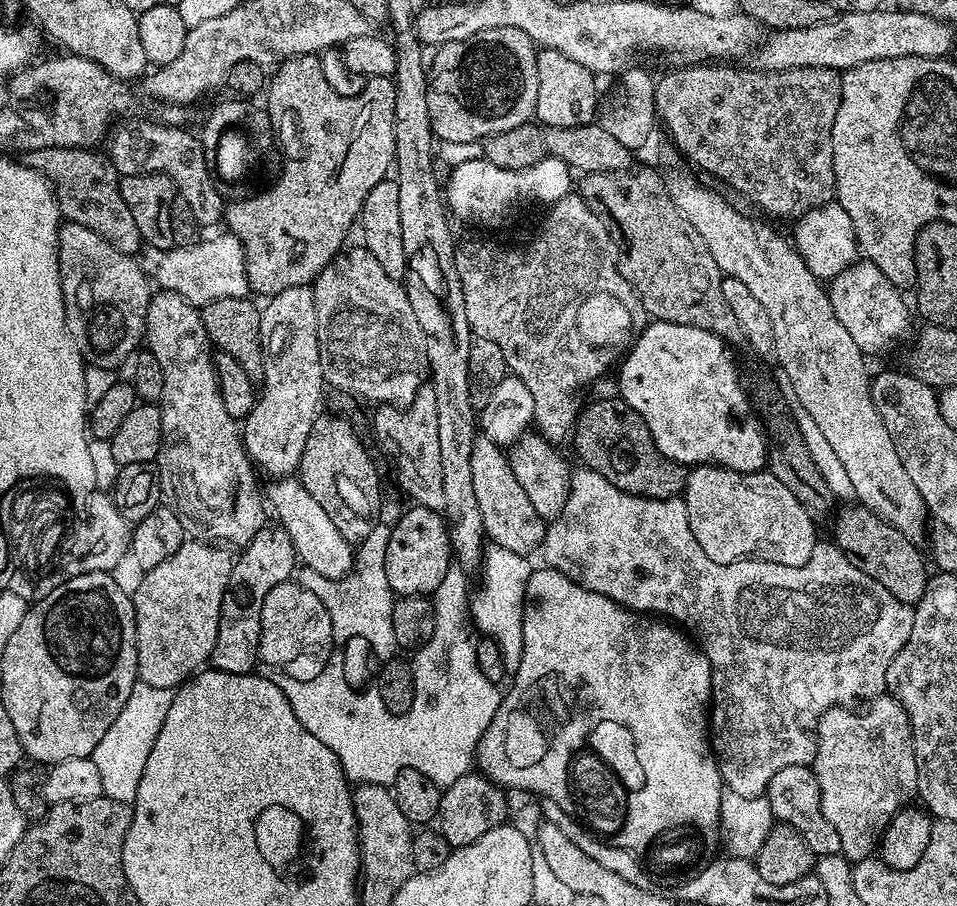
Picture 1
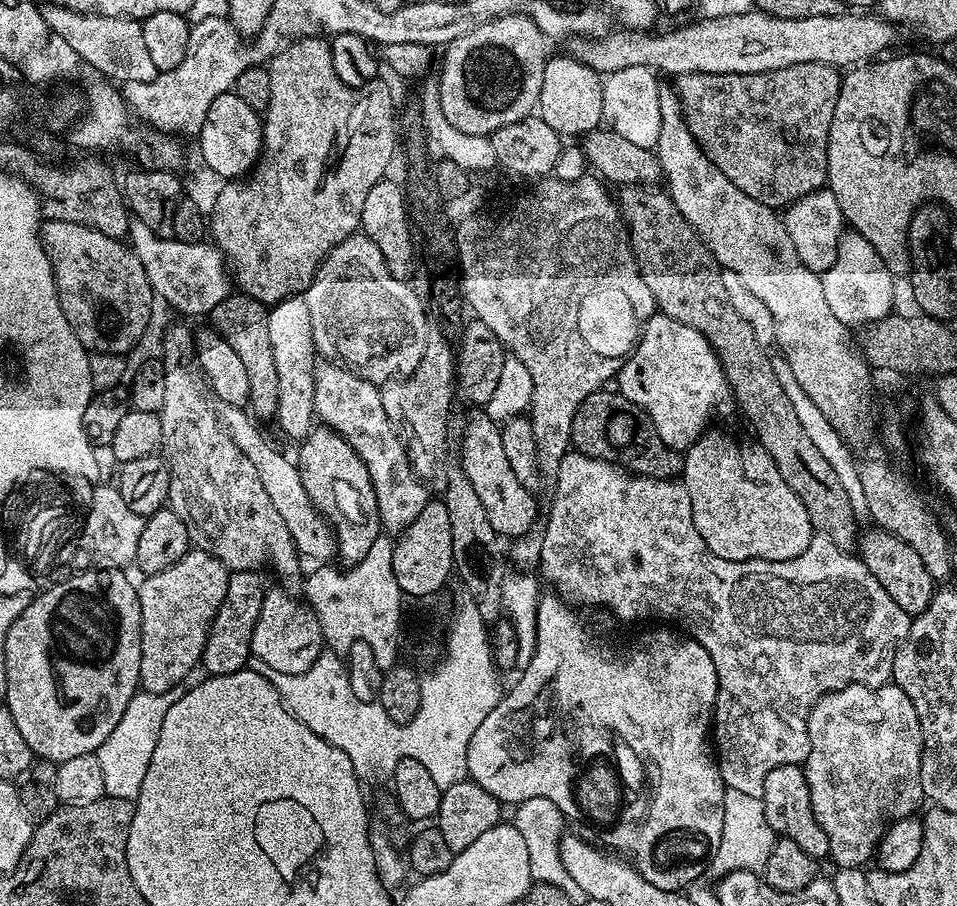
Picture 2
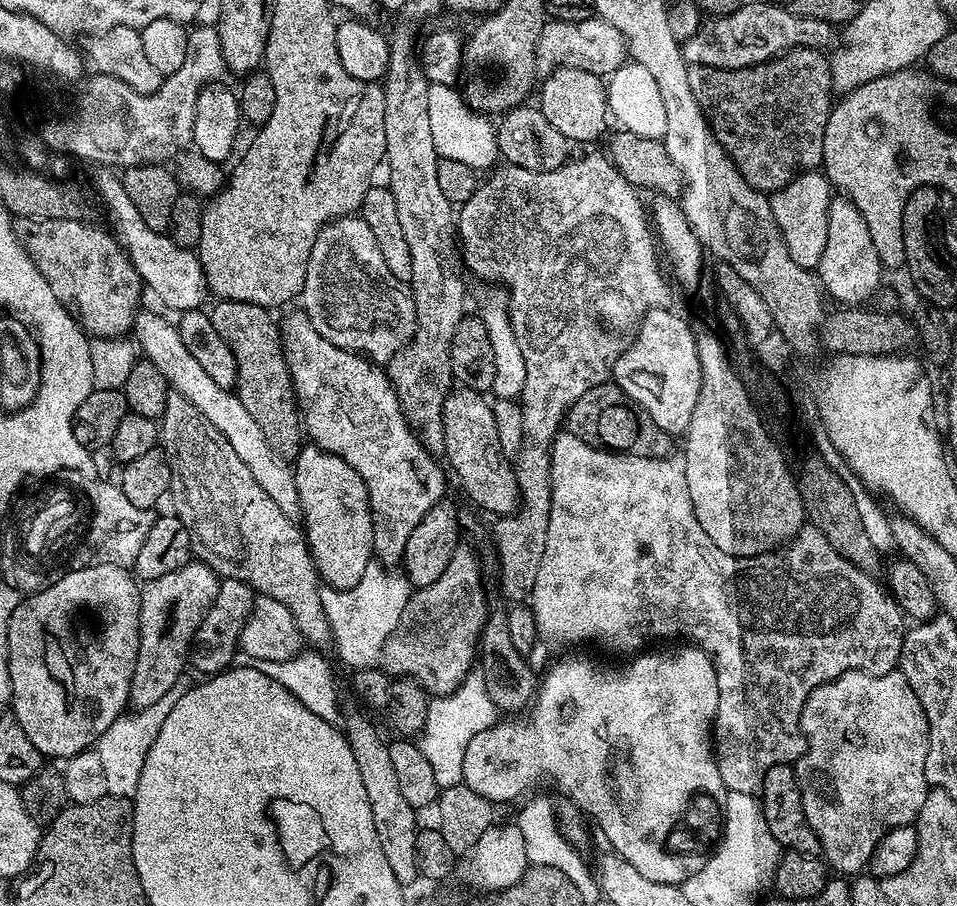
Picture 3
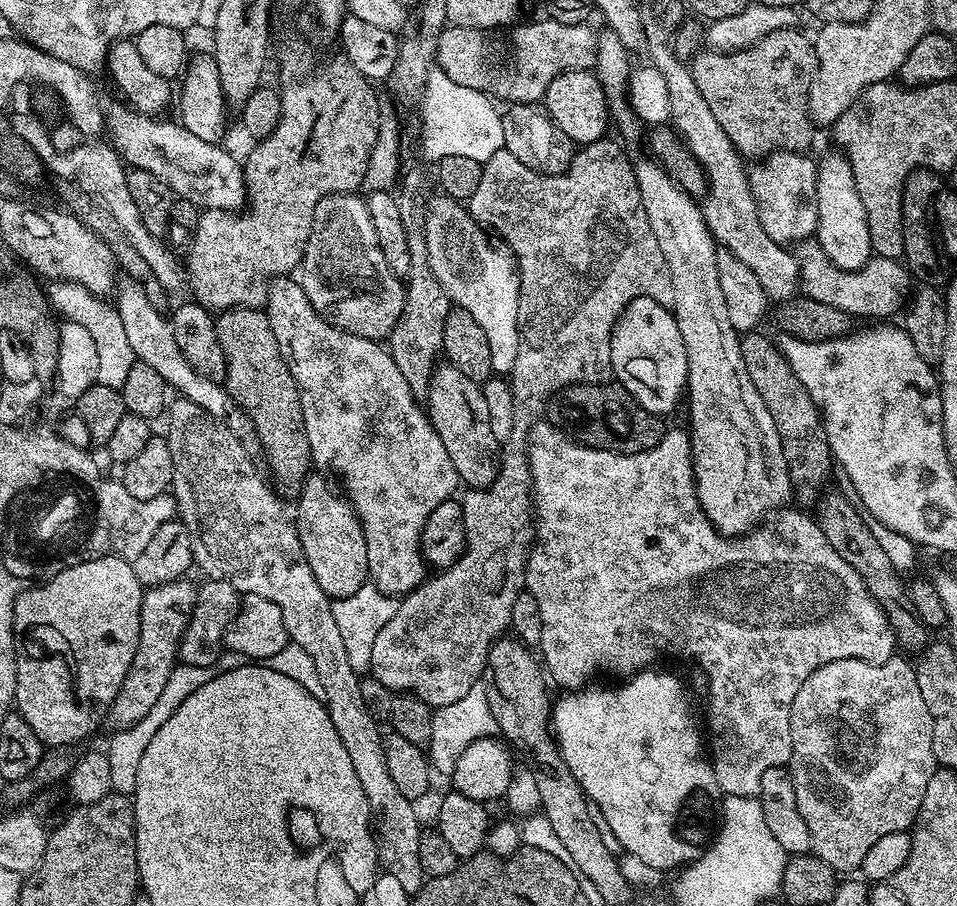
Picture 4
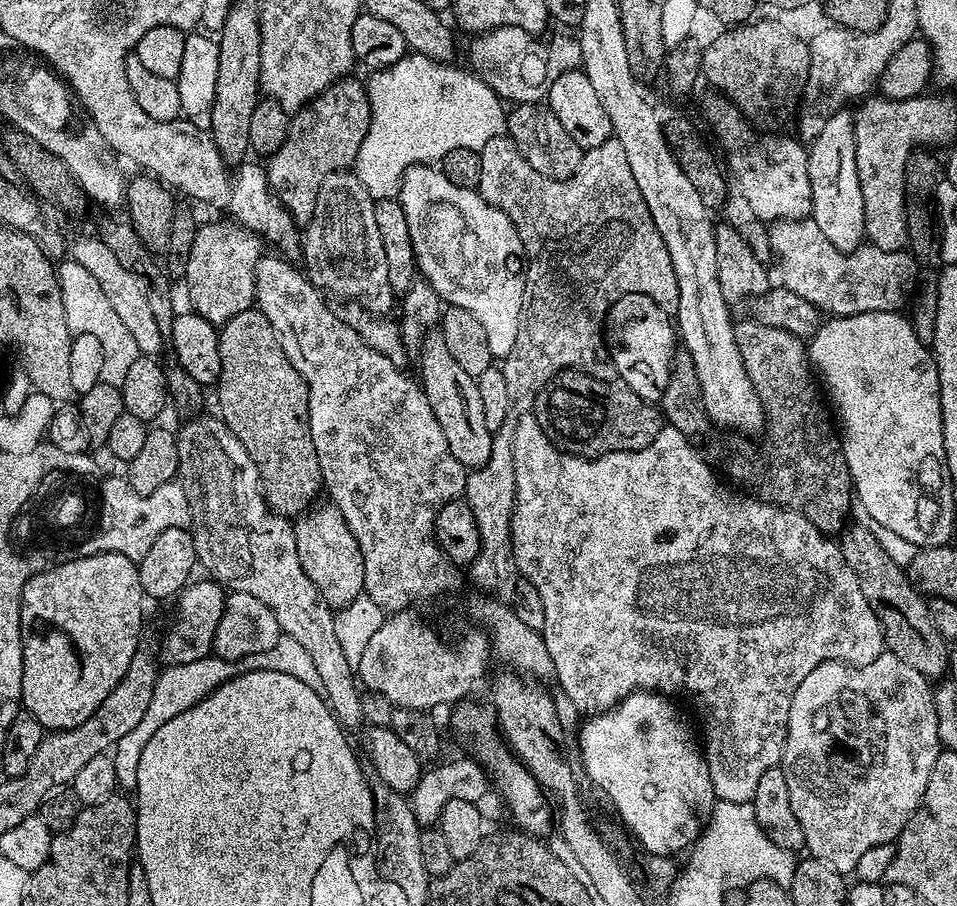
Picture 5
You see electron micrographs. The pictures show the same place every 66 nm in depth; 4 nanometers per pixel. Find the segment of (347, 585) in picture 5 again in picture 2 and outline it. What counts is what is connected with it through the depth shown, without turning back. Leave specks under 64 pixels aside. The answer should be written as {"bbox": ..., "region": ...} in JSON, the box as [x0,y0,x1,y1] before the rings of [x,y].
{"bbox":[294,427,382,566],"region":[[[313,427],[299,444],[300,453],[294,456],[296,469],[302,478],[302,486],[306,486],[306,494],[310,494],[310,502],[328,521],[336,537],[339,559],[344,559],[348,566],[362,562],[366,550],[374,546],[374,538],[382,534],[378,498],[366,462],[362,462],[354,446],[332,428]]]}

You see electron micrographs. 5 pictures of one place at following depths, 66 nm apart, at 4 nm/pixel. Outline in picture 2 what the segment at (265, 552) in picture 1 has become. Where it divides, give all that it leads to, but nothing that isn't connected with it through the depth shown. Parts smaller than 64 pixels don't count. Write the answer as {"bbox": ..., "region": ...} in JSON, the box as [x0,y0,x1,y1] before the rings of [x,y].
{"bbox":[202,571,266,676],"region":[[[259,571],[234,572],[229,575],[226,598],[222,598],[220,609],[208,625],[208,637],[202,657],[202,668],[208,676],[221,676],[245,671],[247,660],[252,656],[252,635],[262,610],[262,598],[266,583]]]}

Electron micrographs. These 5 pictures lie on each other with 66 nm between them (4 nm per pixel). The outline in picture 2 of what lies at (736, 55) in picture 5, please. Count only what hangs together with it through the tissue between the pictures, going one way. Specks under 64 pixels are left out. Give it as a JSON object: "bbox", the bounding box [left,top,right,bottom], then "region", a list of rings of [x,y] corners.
{"bbox":[674,62,841,210],"region":[[[802,62],[758,74],[691,72],[675,77],[674,91],[680,99],[680,110],[690,134],[712,165],[726,174],[742,194],[762,202],[767,208],[783,210],[798,198],[827,185],[830,122],[834,118],[841,79],[841,73],[830,64]]]}

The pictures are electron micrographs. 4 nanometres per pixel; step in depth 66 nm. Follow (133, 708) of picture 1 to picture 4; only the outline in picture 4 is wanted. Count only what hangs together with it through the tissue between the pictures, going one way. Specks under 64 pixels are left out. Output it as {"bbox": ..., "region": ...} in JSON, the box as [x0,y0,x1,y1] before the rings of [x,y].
{"bbox":[105,663,215,795],"region":[[[177,663],[174,671],[171,672],[170,681],[162,690],[161,697],[157,702],[154,702],[153,709],[149,714],[136,723],[131,728],[117,729],[113,734],[108,745],[106,745],[105,752],[107,754],[107,761],[110,762],[110,782],[113,791],[122,793],[124,795],[131,795],[135,793],[138,778],[138,767],[141,761],[141,756],[144,750],[150,744],[151,738],[157,733],[159,726],[162,726],[166,719],[170,718],[174,710],[178,708],[198,690],[199,686],[204,686],[206,682],[215,675],[213,667],[196,667],[189,664]]]}

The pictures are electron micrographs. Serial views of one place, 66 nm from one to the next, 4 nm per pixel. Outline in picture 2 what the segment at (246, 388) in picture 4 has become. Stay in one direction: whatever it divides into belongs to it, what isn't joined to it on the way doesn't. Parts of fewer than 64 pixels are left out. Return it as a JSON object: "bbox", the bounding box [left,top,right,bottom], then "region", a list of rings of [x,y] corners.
{"bbox":[210,294,278,421],"region":[[[230,294],[210,313],[211,327],[215,328],[231,348],[250,374],[250,398],[248,408],[253,417],[261,421],[271,421],[276,415],[278,402],[278,372],[274,370],[274,350],[270,350],[270,330],[268,329],[268,308],[254,298],[243,294]]]}

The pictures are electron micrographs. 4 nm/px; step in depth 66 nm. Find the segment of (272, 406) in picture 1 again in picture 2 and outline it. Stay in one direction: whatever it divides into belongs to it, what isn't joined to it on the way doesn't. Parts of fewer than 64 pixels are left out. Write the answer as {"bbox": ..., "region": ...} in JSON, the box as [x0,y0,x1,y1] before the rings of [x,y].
{"bbox":[268,295,318,438],"region":[[[303,295],[291,296],[282,302],[271,305],[268,308],[268,329],[270,330],[270,350],[274,350],[274,370],[278,372],[278,402],[276,403],[275,423],[280,423],[280,428],[288,436],[296,436],[295,438],[303,438],[308,435],[314,424],[314,373],[318,363],[318,349],[314,342],[314,334],[310,326],[310,309],[306,307]]]}

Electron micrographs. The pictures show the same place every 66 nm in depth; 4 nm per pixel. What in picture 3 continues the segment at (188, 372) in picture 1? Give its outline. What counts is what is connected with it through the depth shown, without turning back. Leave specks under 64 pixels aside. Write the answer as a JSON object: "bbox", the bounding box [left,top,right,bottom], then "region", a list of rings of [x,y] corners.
{"bbox":[158,393,332,649],"region":[[[169,393],[158,427],[159,443],[172,471],[170,501],[190,534],[193,557],[213,568],[217,576],[246,582],[253,592],[282,602],[294,614],[301,637],[307,643],[309,640],[313,649],[327,649],[332,631],[322,610],[322,581],[312,564],[301,525],[278,510],[270,494],[254,482],[246,462],[234,454],[234,446],[186,398]]]}

